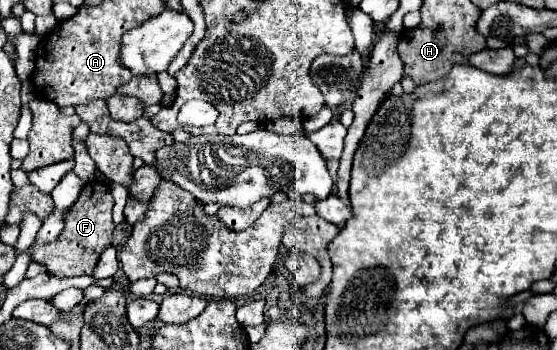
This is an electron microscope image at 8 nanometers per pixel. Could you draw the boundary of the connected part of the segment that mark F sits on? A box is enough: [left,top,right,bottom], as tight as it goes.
[30,180,114,278]

